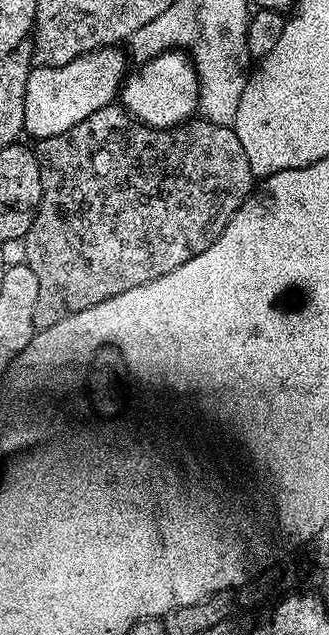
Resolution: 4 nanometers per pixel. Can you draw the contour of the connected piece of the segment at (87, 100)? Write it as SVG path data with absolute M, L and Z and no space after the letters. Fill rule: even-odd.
M118 46L95 48L59 68L31 67L24 90L25 135L39 141L64 134L64 130L76 126L76 122L84 122L88 114L96 114L96 110L115 103L128 75L128 56L120 49Z

